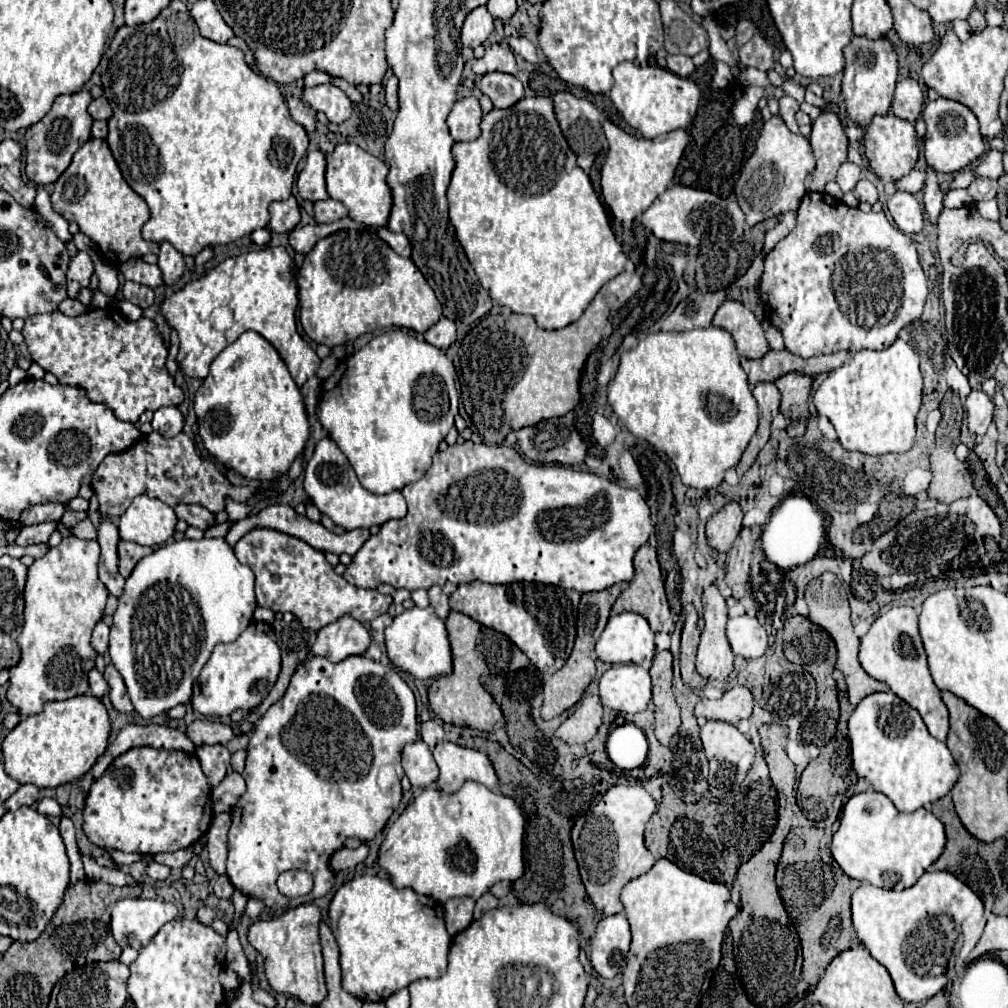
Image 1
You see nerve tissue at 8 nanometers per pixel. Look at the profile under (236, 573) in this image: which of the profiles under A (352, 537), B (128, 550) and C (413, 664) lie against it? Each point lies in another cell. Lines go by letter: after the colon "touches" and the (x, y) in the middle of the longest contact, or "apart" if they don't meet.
A: touches (227, 543)
B: touches (136, 562)
C: apart

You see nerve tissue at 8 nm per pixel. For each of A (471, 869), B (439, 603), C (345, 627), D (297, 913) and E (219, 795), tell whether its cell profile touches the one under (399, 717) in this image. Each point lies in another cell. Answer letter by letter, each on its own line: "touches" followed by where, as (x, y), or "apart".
A: touches (387, 823)
B: apart
C: touches (340, 660)
D: touches (290, 908)
E: touches (243, 793)

